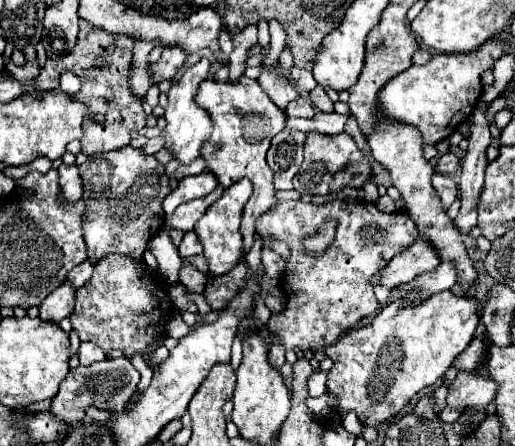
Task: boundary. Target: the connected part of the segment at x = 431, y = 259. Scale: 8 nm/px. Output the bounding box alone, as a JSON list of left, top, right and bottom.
[370,236,440,286]

